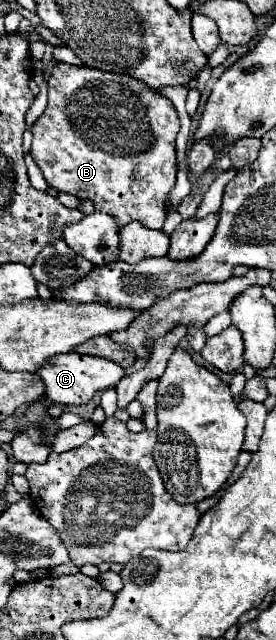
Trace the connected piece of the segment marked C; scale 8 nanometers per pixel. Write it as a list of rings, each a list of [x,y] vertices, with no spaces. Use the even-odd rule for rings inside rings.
[[[75,352],[55,356],[37,370],[37,376],[45,386],[45,396],[53,404],[87,404],[95,396],[95,392],[115,386],[123,378],[123,374],[125,370],[111,360],[97,356],[79,356]]]

